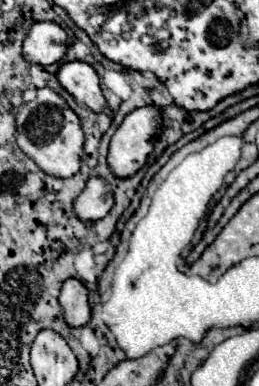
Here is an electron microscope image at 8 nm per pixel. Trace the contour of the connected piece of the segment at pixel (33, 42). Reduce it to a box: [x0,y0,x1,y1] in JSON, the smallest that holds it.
[22,21,66,65]

